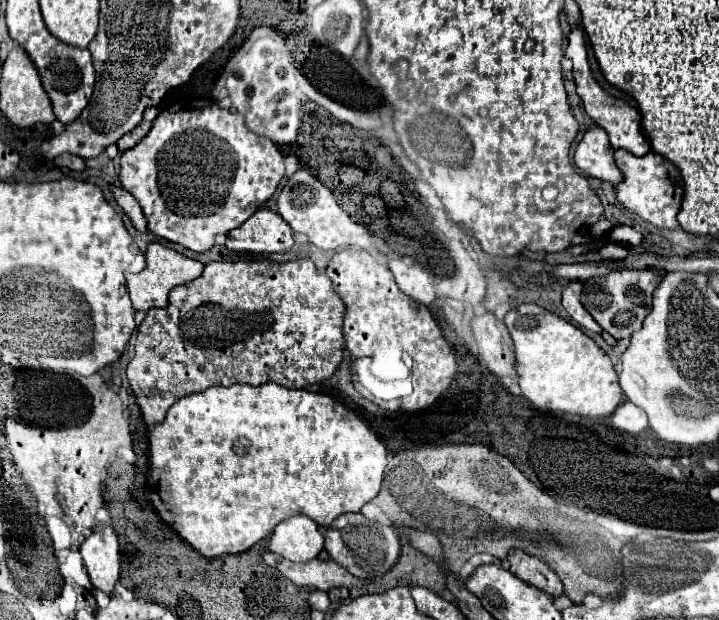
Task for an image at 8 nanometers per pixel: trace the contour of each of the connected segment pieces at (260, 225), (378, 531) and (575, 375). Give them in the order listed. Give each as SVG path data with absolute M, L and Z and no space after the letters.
M257 209L241 227L229 231L225 247L239 253L285 253L295 245L293 231L279 213Z
M347 513L335 519L329 527L321 527L321 533L325 535L325 549L329 551L331 559L335 559L361 579L383 577L399 557L397 533L391 527L367 519L361 513Z
M525 303L511 309L505 317L505 325L515 343L517 355L517 373L519 373L519 387L523 389L525 397L541 411L549 411L555 415L571 413L581 417L607 417L611 415L623 401L623 391L619 387L619 375L609 359L609 355L579 327L571 325L563 317L533 305Z

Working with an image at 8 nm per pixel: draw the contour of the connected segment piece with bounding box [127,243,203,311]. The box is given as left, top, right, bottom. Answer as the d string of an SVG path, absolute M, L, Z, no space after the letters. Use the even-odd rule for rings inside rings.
M151 243L145 251L145 257L147 257L147 267L141 273L127 275L127 287L129 287L129 295L131 295L135 311L149 311L151 307L167 307L169 305L169 301L167 301L169 291L175 285L187 283L203 273L203 263L189 259L183 253L169 249L161 243Z

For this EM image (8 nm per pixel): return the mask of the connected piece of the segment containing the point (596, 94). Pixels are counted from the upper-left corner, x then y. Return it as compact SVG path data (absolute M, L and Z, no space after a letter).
M577 27L577 29L571 31L571 35L569 35L569 47L567 47L565 55L573 61L573 77L575 77L575 83L577 83L577 93L583 99L583 107L585 107L587 115L599 127L603 127L607 131L611 147L613 149L627 149L627 151L643 157L649 151L649 141L641 133L641 125L639 125L641 123L641 115L629 103L623 103L621 99L615 99L615 97L607 95L601 89L601 85L593 79L589 63L587 63L587 49L585 49L585 41L583 41L583 35L581 35L581 27Z

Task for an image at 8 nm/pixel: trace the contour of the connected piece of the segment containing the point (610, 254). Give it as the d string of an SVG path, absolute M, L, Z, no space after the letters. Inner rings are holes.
M609 241L609 243L605 243L601 249L597 249L597 253L599 253L601 257L613 261L613 259L627 259L629 253L631 253L631 249L625 247L625 245L619 245L619 243Z

